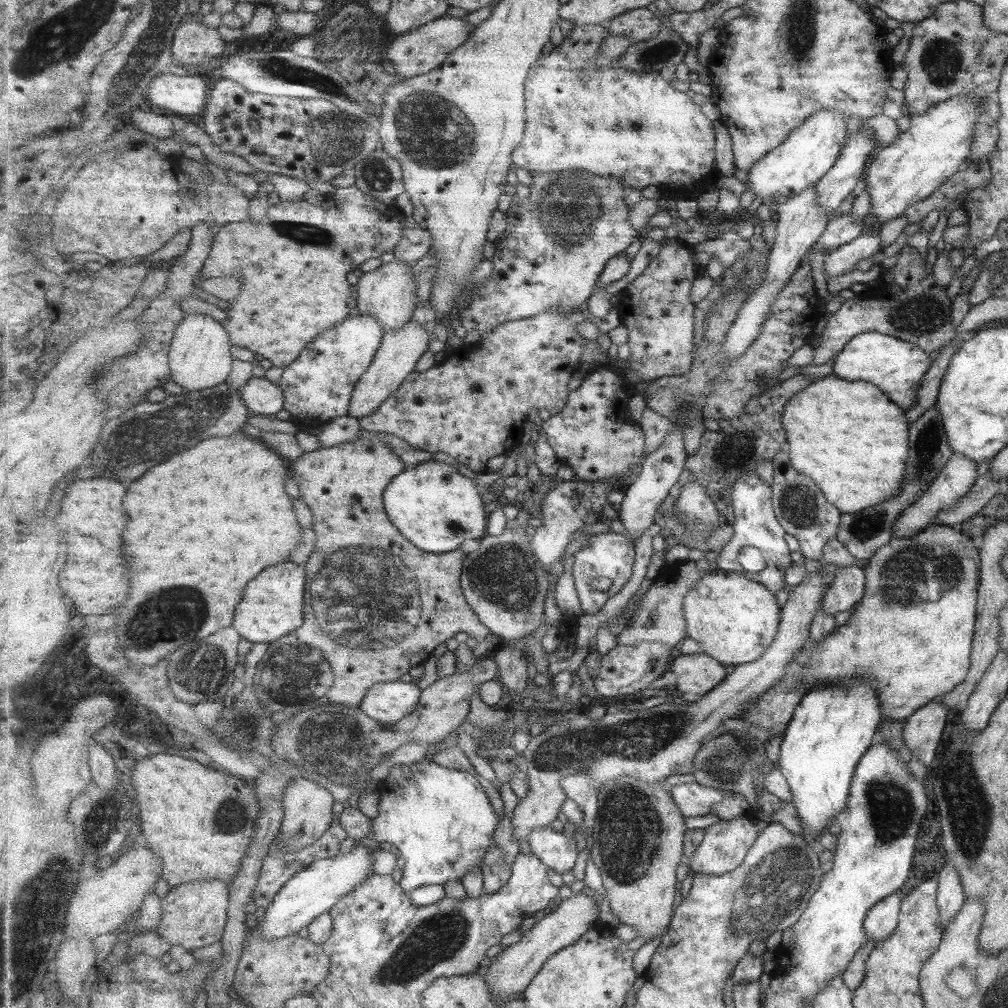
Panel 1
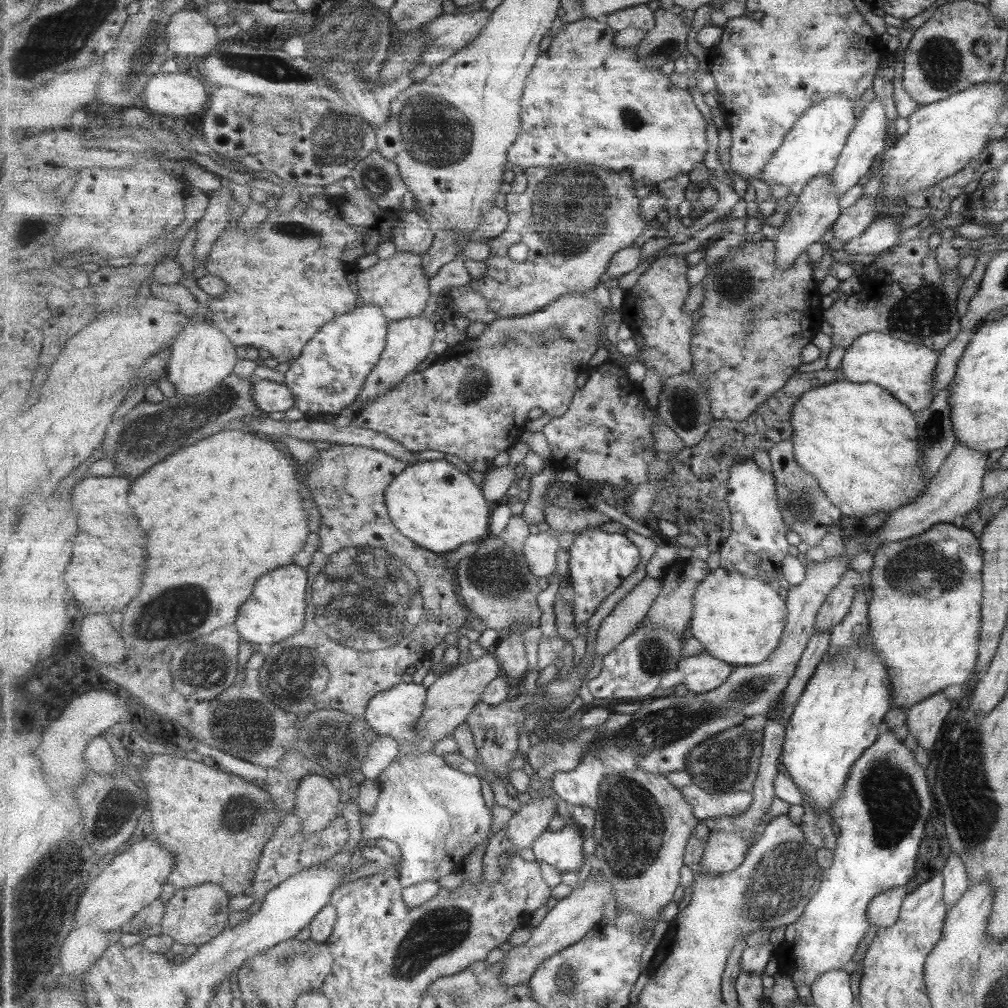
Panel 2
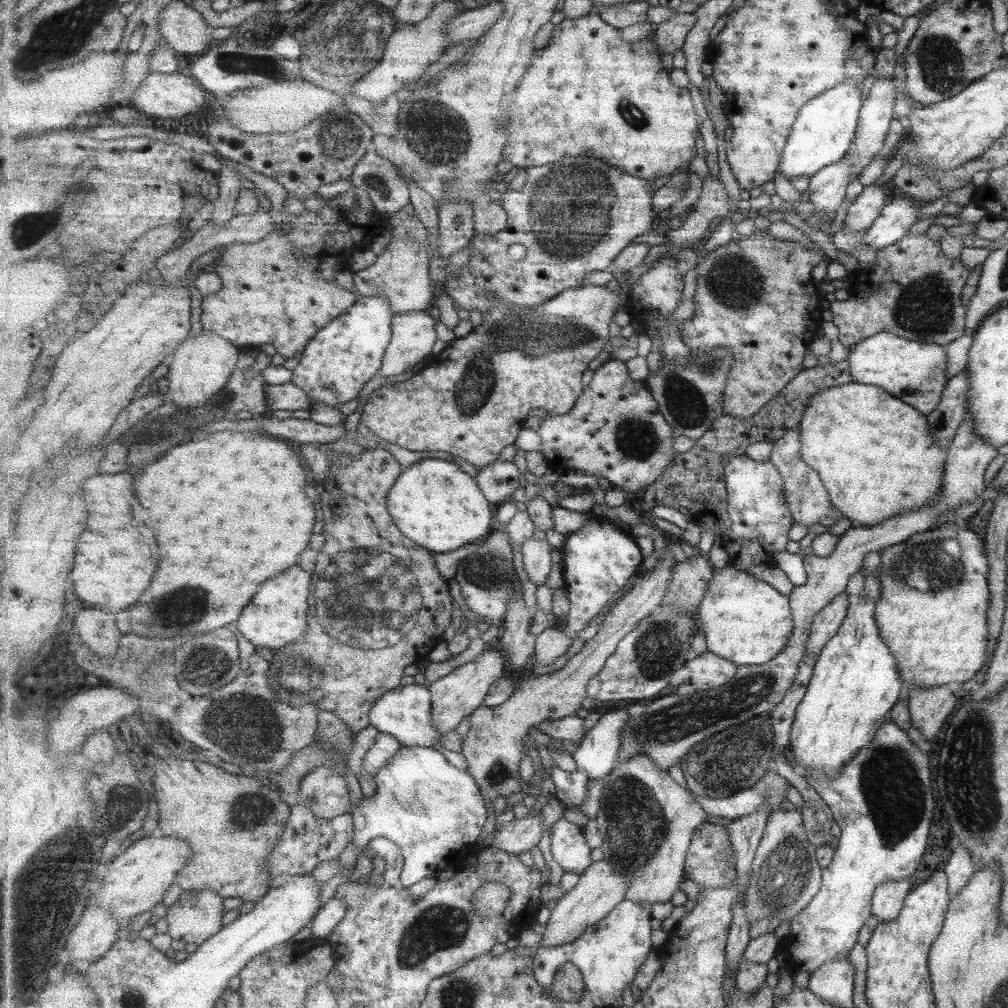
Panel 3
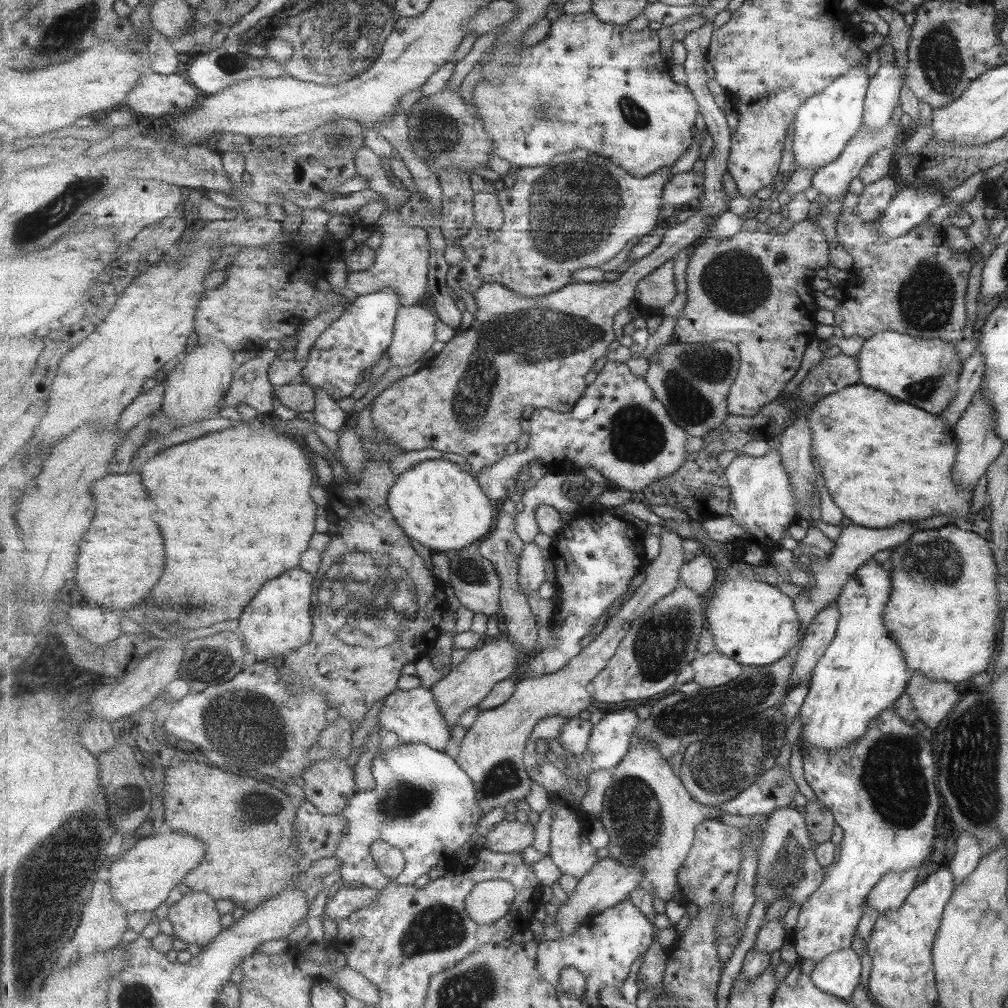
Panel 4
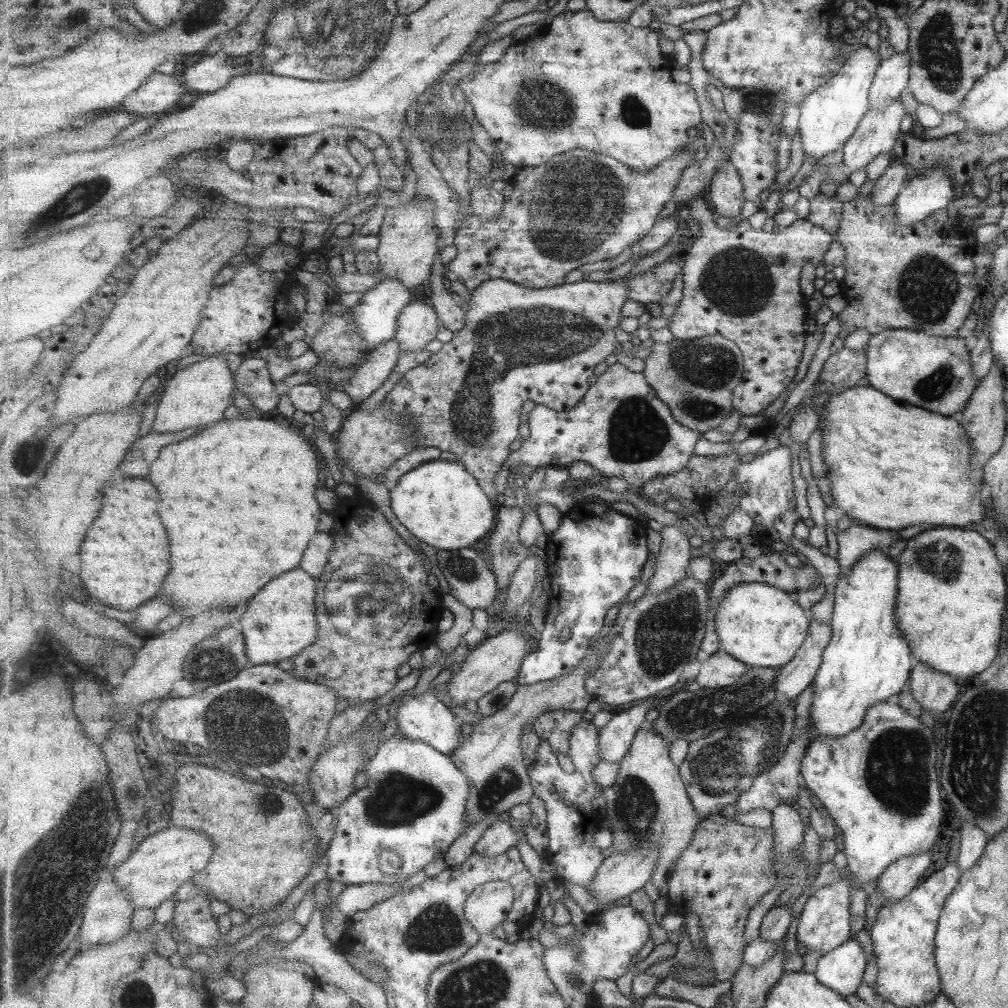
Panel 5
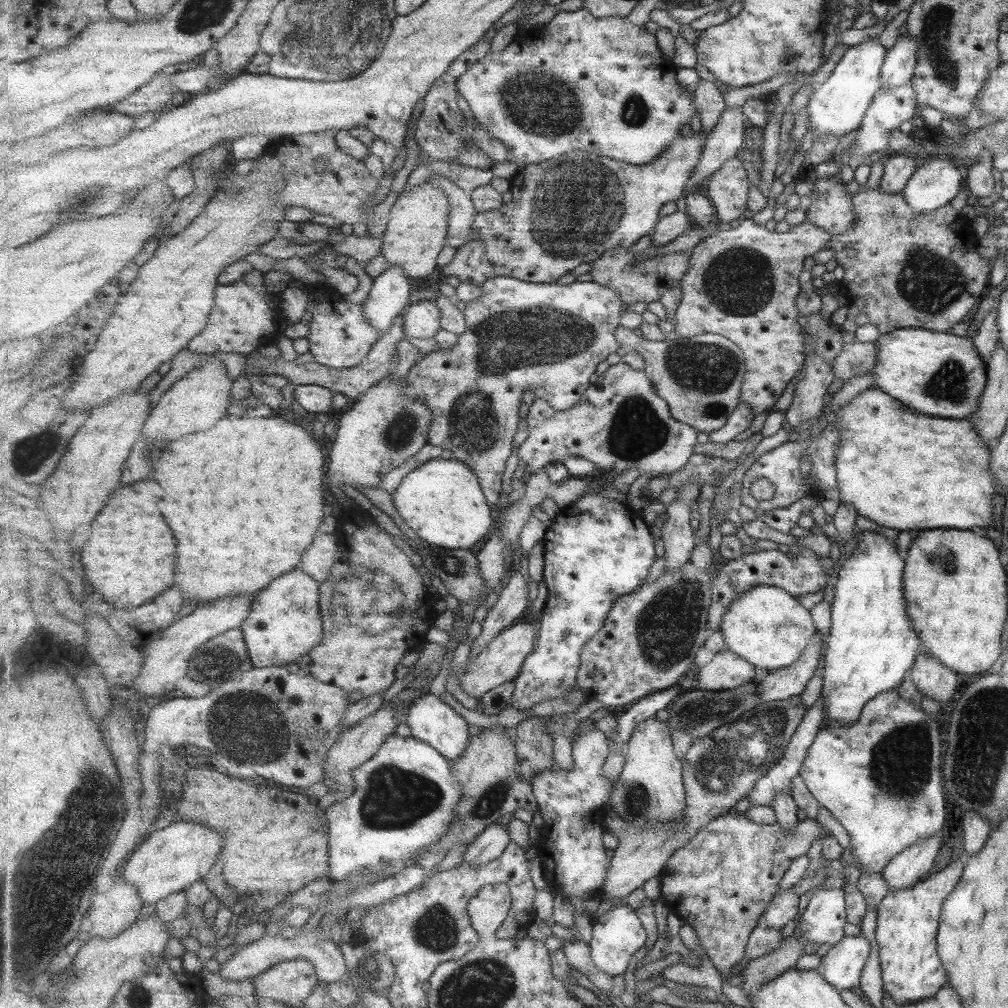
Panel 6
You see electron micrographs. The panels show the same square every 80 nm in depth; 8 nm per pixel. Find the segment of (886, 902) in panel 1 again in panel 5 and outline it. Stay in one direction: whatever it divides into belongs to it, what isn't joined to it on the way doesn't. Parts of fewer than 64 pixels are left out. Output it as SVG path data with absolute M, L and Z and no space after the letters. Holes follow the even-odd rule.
M931 848L918 855L909 855L906 858L893 862L877 878L876 891L881 893L884 901L887 899L899 900L919 883L921 875L931 862Z

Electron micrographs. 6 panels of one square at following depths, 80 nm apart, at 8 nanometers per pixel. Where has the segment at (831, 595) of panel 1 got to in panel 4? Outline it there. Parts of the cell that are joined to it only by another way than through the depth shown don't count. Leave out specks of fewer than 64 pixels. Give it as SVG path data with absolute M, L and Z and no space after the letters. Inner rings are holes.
M834 602L831 607L823 608L811 619L807 625L807 636L803 639L803 646L799 650L799 656L789 679L789 691L810 678L819 660L822 659L823 652L830 647L835 627L838 626L838 618L838 608Z

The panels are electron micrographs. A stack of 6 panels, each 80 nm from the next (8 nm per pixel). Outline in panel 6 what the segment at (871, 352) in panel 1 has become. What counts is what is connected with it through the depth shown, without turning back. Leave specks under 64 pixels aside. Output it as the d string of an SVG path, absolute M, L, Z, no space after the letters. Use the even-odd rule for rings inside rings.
M911 327L879 334L874 342L874 384L895 400L927 416L951 419L965 419L980 407L987 368L970 337Z

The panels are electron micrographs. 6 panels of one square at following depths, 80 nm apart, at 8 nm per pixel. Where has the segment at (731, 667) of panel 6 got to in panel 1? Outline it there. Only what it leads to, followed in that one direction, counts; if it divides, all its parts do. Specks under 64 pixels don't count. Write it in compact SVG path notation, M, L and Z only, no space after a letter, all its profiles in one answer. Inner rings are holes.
M707 654L679 655L672 670L677 674L677 690L702 696L714 690L728 676L727 666Z

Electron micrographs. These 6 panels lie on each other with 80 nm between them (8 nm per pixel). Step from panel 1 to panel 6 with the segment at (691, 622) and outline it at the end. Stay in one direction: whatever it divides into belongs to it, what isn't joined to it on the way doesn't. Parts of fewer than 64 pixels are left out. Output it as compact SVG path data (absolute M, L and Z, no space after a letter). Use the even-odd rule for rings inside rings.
M763 585L755 587L749 592L743 592L742 597L729 609L725 615L722 630L725 636L727 650L735 652L744 660L751 661L762 673L772 672L777 669L787 668L803 657L805 649L813 639L813 622L807 608L799 602L795 595L779 587Z

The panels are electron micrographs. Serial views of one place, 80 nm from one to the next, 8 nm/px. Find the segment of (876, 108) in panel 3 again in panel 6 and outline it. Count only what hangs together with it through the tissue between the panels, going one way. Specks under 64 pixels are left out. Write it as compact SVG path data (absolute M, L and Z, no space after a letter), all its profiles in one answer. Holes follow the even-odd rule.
M901 34L899 40L896 40L893 44L893 48L886 52L886 59L882 65L881 77L879 77L879 90L876 92L878 95L881 90L891 90L891 88L897 88L897 86L903 86L903 84L910 83L911 77L915 69L915 62L917 61L917 48L915 48L915 42L909 34Z

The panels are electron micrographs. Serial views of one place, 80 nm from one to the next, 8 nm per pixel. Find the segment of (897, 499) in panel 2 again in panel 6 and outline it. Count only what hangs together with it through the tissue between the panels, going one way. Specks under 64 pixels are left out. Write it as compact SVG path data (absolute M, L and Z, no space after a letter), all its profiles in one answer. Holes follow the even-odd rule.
M875 386L843 404L836 412L833 424L840 430L840 440L836 444L839 502L853 506L857 516L881 527L914 533L924 529L949 528L971 531L973 527L987 529L991 524L995 486L989 474L990 448L969 419L927 416Z

